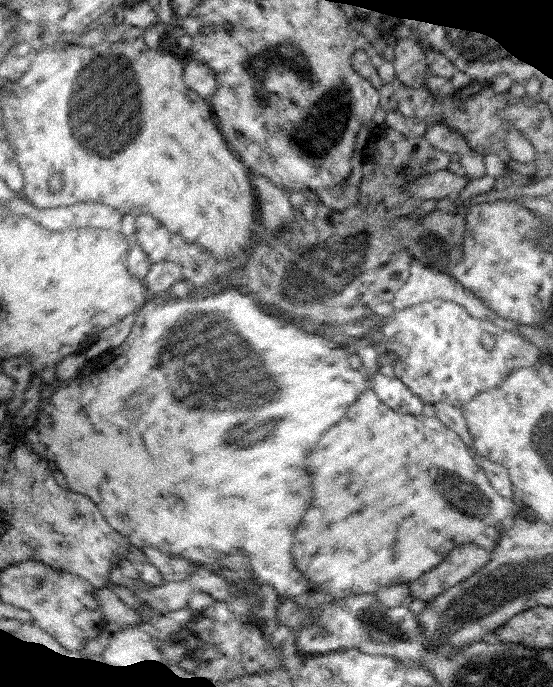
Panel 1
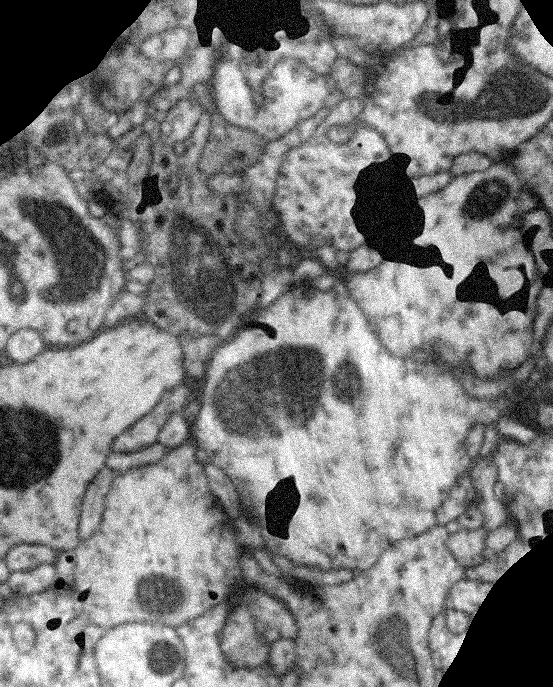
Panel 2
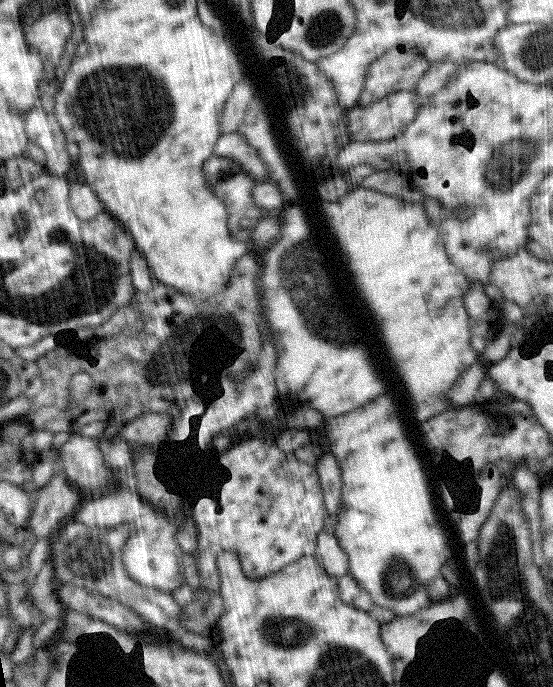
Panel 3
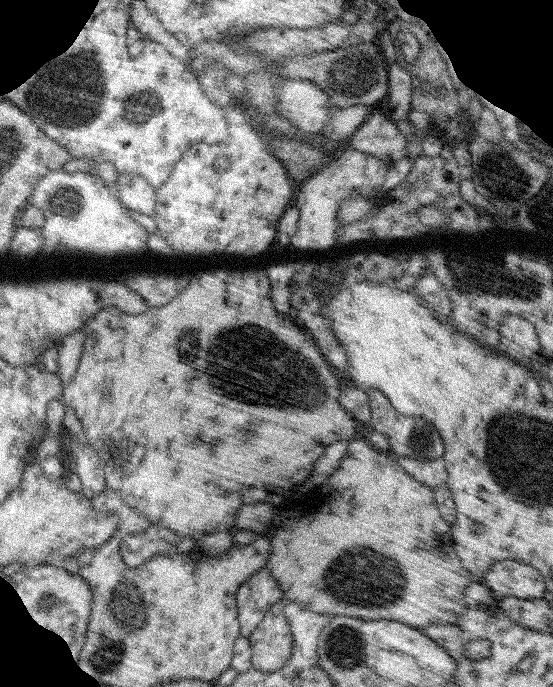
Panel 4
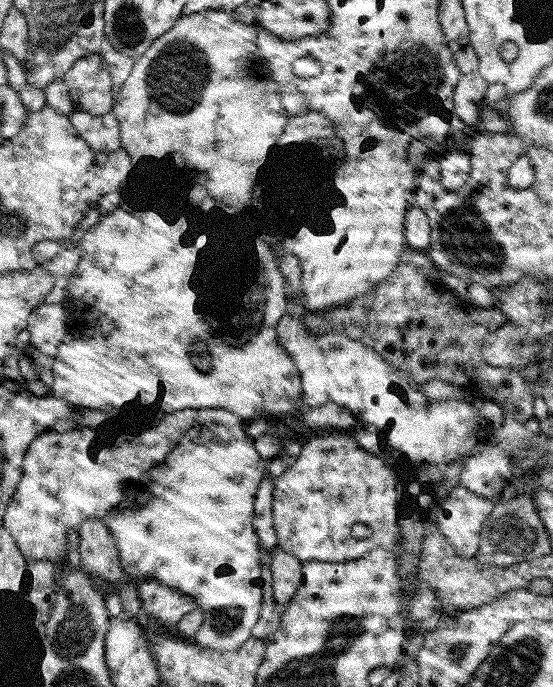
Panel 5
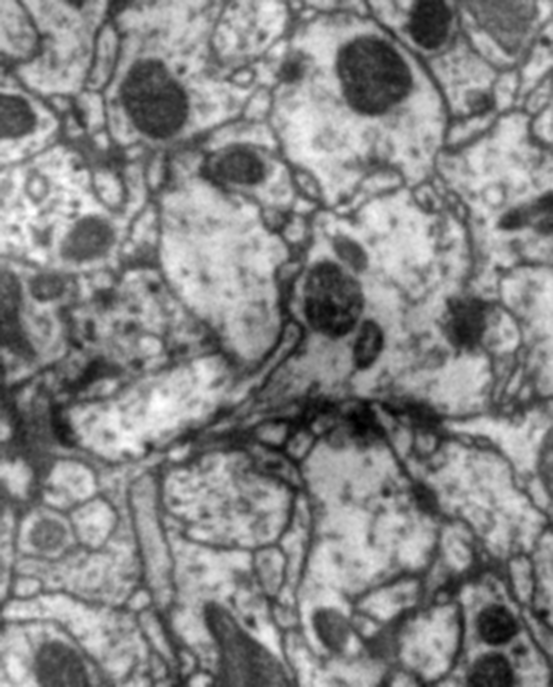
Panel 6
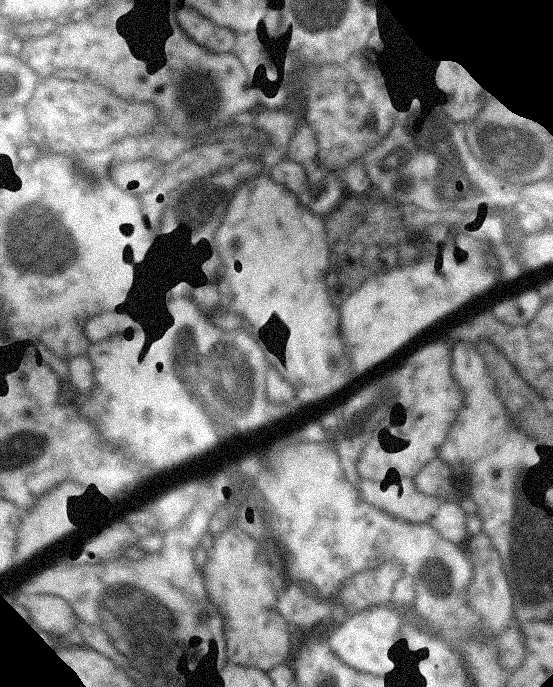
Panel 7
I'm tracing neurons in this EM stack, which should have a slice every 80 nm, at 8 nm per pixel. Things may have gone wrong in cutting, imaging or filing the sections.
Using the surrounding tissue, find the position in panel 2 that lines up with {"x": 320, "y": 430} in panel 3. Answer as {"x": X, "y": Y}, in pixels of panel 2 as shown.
{"x": 347, "y": 282}

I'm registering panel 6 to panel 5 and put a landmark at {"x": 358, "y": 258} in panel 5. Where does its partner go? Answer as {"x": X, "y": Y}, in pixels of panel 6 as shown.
{"x": 208, "y": 274}

